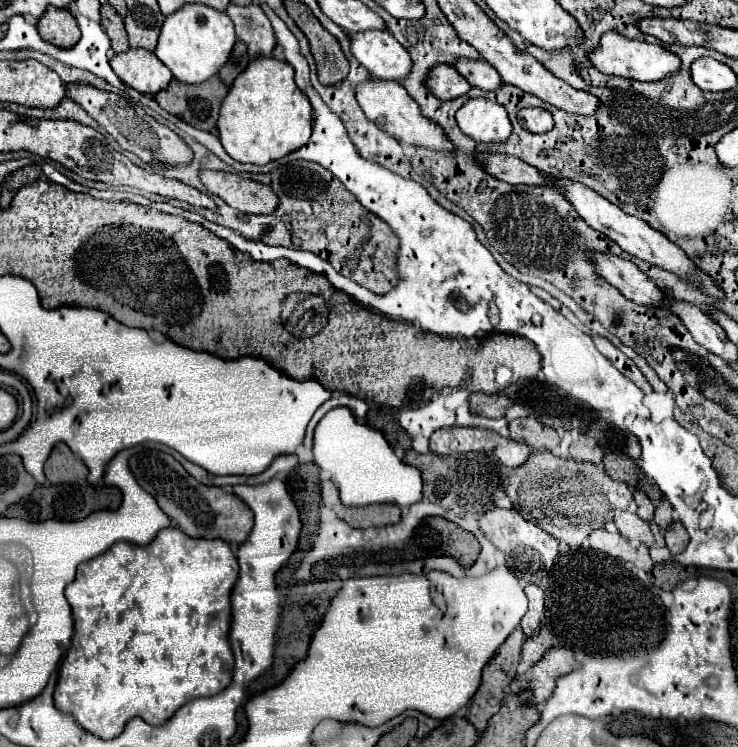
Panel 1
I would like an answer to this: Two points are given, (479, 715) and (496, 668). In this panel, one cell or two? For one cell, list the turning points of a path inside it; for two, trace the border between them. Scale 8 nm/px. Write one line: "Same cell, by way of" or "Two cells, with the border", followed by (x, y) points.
Same cell, by way of (484, 690)

